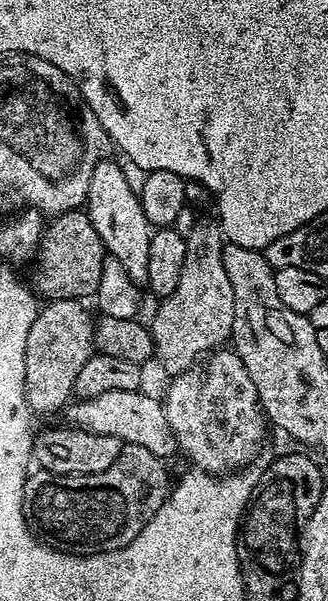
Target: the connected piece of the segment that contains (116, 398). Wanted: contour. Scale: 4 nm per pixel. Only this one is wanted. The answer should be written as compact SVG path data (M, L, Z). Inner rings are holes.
M144 390L120 391L103 393L94 399L70 402L67 407L68 422L74 427L82 427L84 431L119 437L122 444L143 445L143 449L155 453L158 457L174 454L177 451L177 443L173 440L171 425L167 423L162 400L158 396L156 399L153 395L145 394Z

